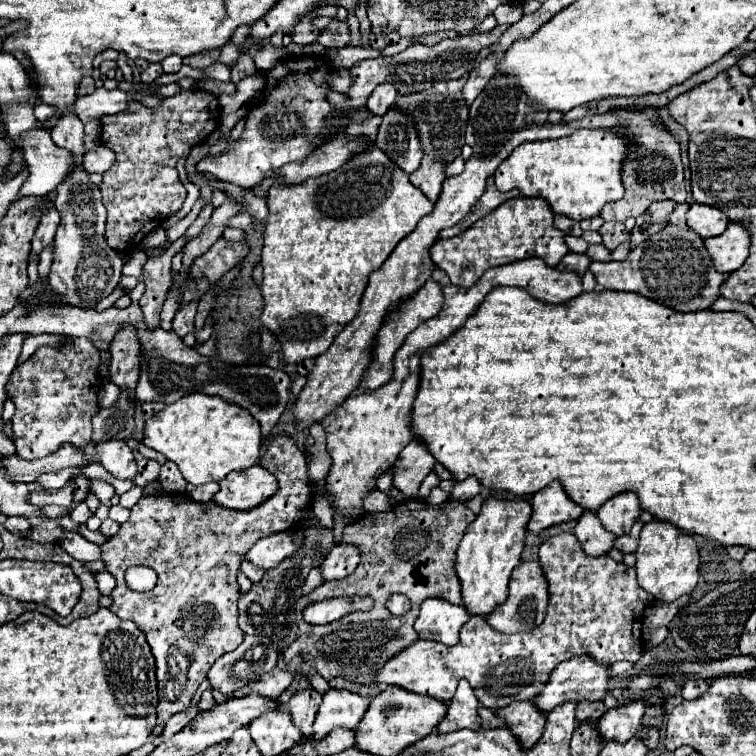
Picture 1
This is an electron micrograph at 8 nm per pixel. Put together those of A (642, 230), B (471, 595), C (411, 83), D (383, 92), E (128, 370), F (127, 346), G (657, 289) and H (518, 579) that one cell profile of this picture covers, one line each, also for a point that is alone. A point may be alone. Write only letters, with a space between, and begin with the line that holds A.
A
B
C
D
E F
G
H

